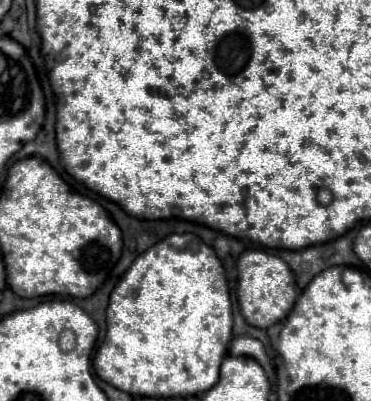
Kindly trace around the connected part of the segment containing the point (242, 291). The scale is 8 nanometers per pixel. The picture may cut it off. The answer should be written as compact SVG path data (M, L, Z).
M248 250L238 260L238 302L240 312L250 326L270 328L288 316L296 300L296 283L288 264L264 250Z

